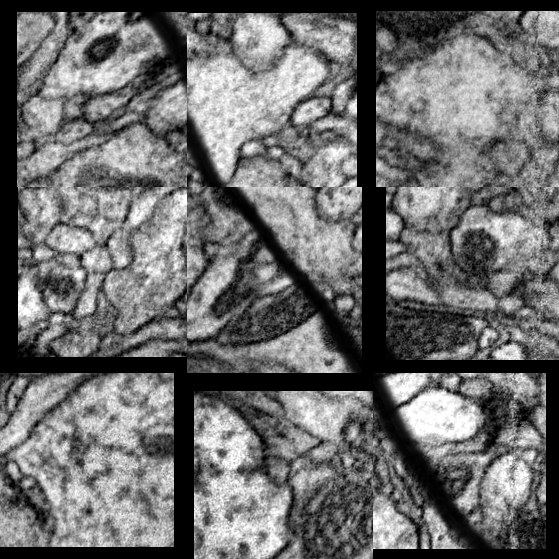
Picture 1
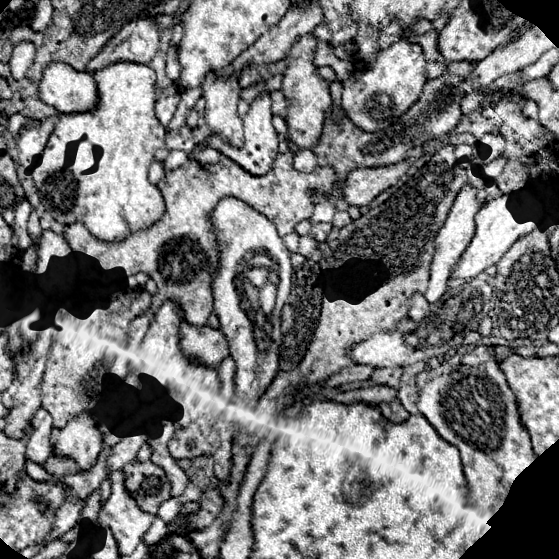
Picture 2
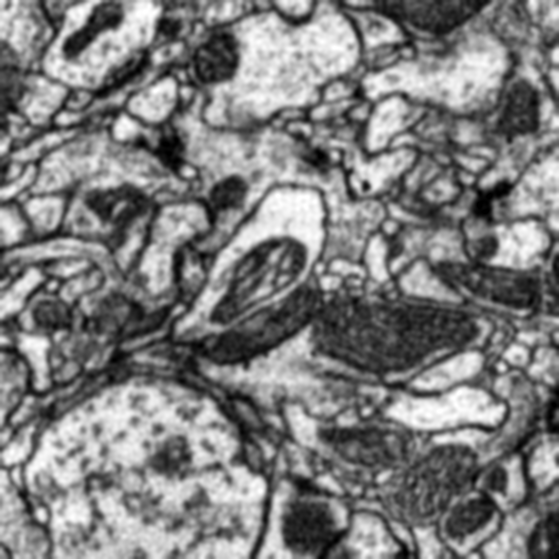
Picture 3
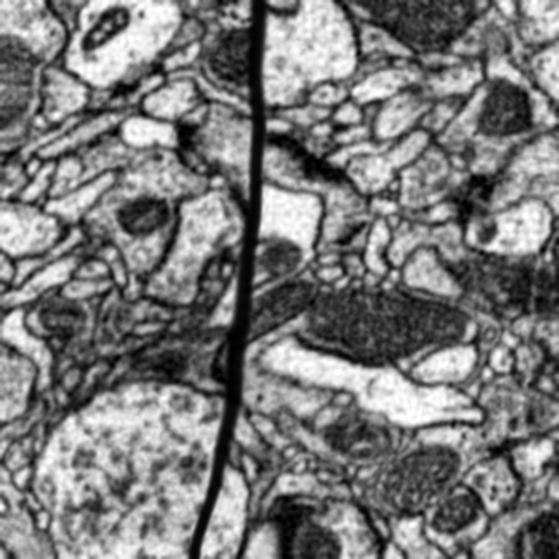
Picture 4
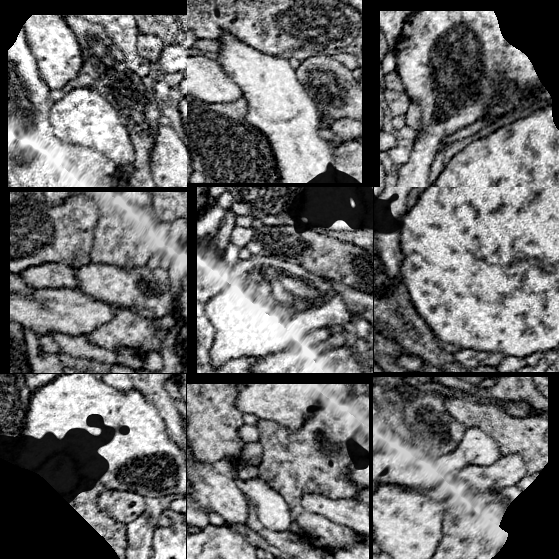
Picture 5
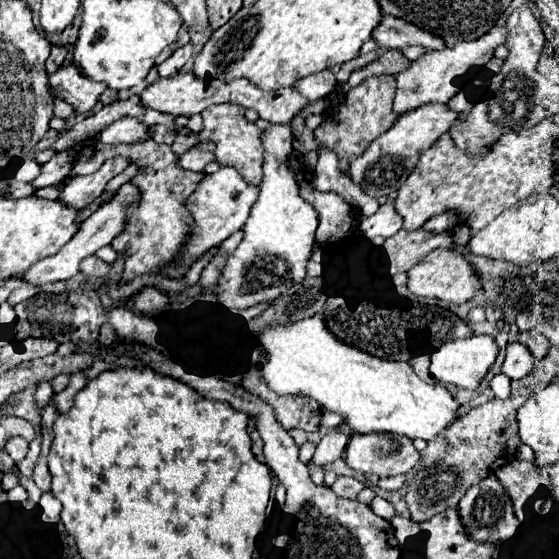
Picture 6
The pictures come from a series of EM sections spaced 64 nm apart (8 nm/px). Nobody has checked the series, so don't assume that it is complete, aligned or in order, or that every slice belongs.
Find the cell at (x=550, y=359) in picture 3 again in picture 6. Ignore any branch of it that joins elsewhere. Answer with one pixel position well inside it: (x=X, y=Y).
(x=535, y=343)

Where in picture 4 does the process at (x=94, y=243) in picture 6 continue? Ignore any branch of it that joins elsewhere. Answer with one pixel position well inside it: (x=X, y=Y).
(x=57, y=273)

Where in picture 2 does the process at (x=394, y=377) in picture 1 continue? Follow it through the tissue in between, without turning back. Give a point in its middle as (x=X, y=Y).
(x=455, y=237)

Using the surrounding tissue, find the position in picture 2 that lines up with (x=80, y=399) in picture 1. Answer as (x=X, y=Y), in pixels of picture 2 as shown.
(x=267, y=519)

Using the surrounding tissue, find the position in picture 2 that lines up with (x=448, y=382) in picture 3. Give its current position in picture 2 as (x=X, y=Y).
(x=468, y=222)

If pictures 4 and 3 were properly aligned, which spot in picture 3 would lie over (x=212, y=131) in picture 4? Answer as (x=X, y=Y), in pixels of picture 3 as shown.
(x=197, y=128)

